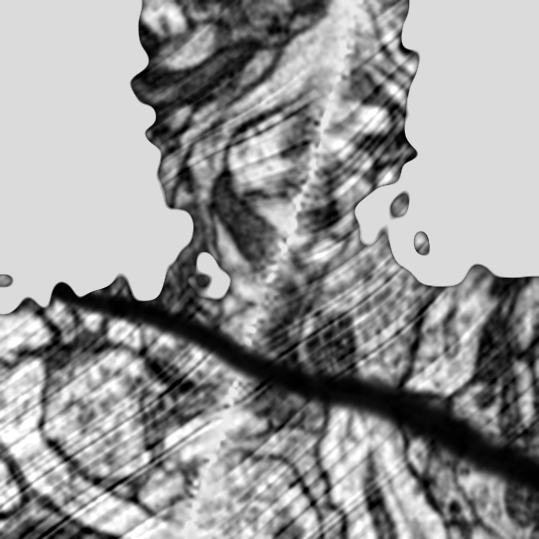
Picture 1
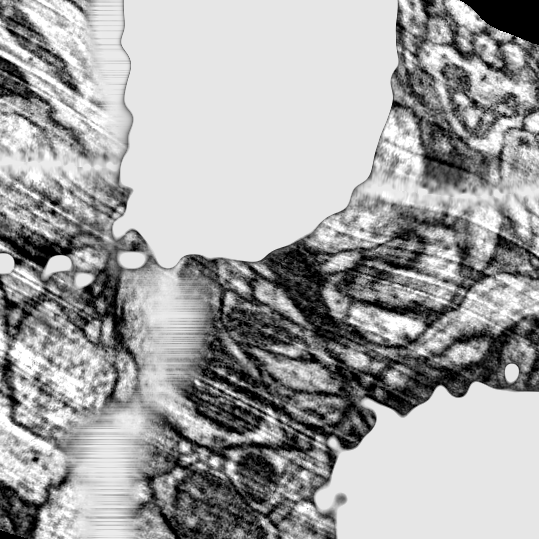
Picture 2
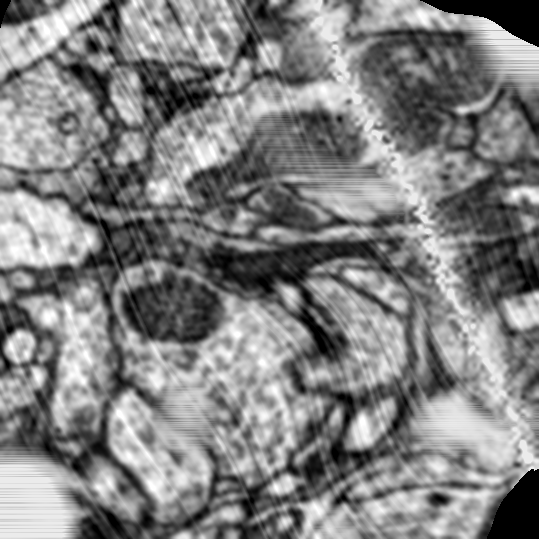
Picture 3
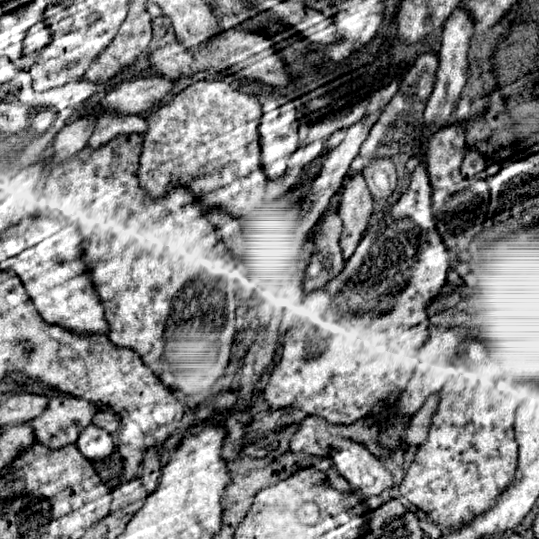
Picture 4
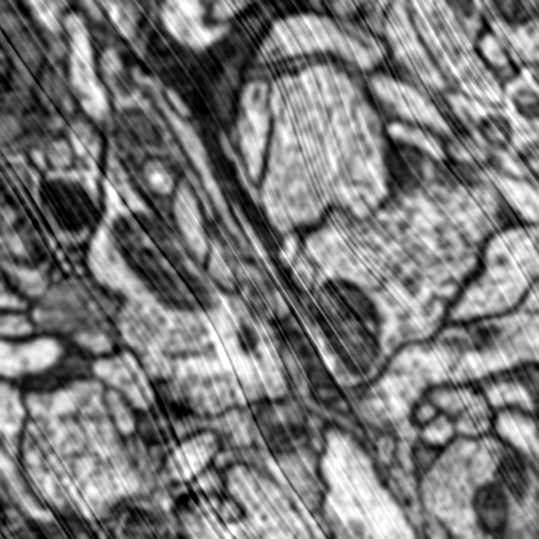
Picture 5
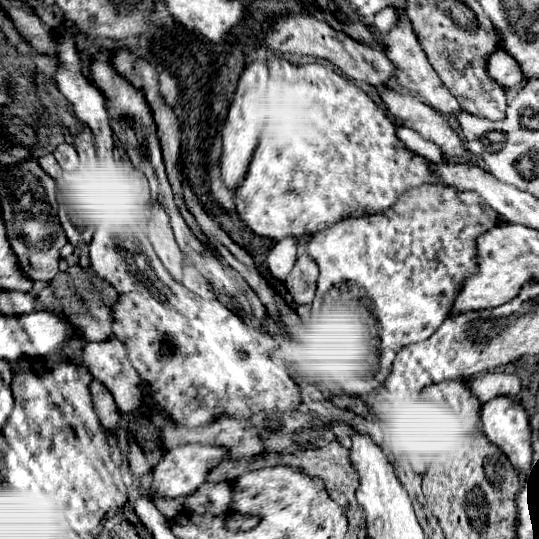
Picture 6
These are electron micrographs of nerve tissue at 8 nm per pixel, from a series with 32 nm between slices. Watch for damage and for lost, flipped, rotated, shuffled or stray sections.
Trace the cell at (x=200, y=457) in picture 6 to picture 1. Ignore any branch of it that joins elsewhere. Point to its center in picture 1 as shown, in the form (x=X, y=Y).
(x=184, y=444)

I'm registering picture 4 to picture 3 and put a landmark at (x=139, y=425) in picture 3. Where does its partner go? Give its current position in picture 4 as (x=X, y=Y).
(x=79, y=306)

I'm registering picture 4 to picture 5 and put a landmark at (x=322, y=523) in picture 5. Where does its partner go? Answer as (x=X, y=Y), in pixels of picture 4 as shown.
(x=219, y=531)

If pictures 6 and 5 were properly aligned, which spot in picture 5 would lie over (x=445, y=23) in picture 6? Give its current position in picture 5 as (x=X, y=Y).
(x=438, y=3)

